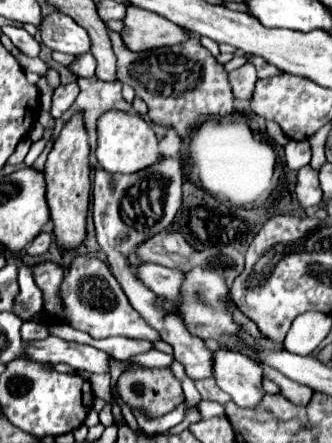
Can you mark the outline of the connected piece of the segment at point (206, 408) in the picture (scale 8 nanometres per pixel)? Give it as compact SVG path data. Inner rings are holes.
M200 401L200 411L204 420L214 417L214 415L225 416L224 407L214 401Z

